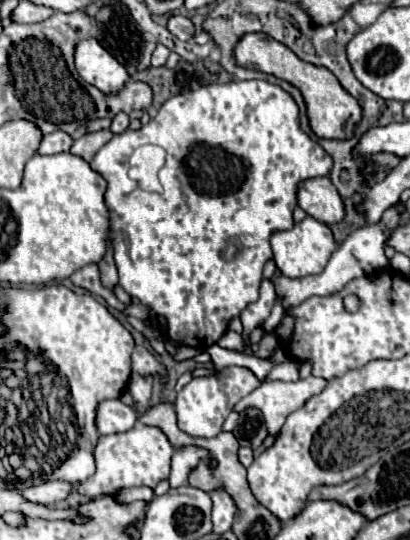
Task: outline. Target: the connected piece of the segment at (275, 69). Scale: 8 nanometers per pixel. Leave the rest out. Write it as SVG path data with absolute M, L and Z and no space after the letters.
M257 32L243 34L233 50L233 56L235 56L237 66L249 68L249 70L259 70L265 74L273 74L275 78L285 80L285 82L293 84L295 88L299 88L303 94L305 106L307 106L309 126L319 138L347 138L347 134L345 134L347 120L349 120L349 138L353 136L353 128L361 120L361 106L349 92L343 90L339 80L327 68L303 62L285 44L273 40L267 34L257 34Z

